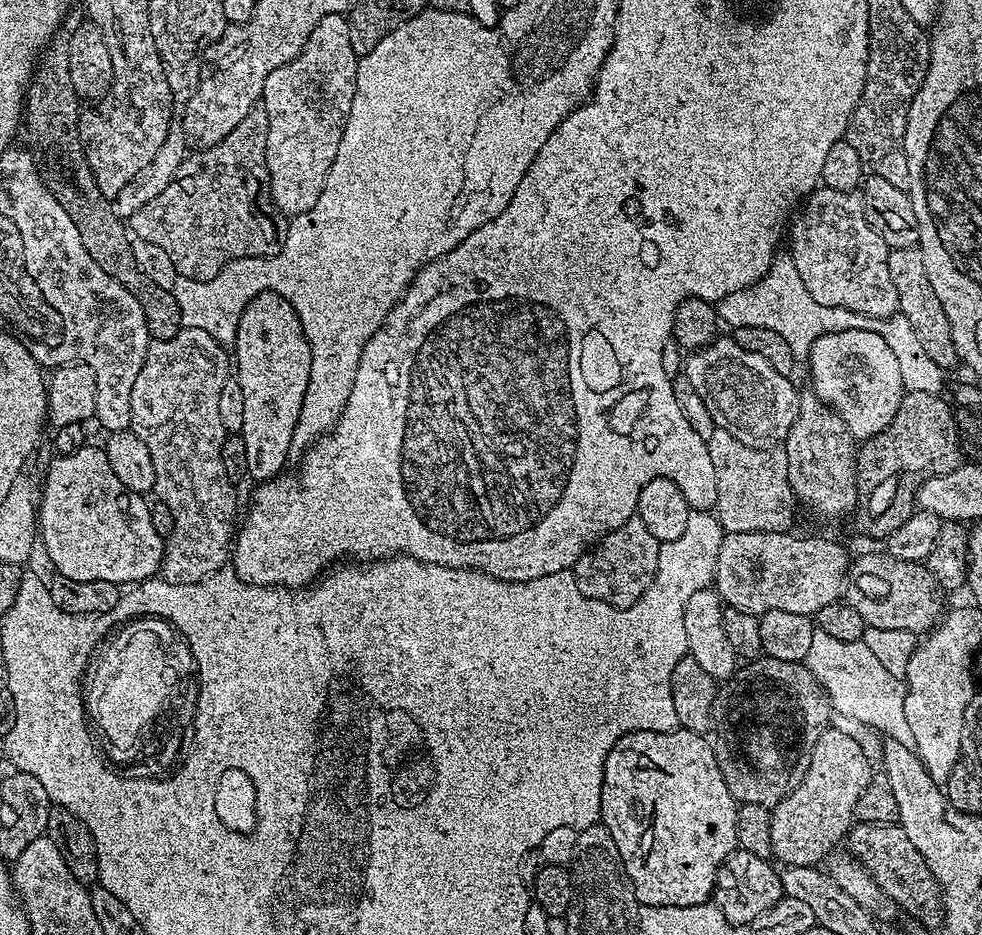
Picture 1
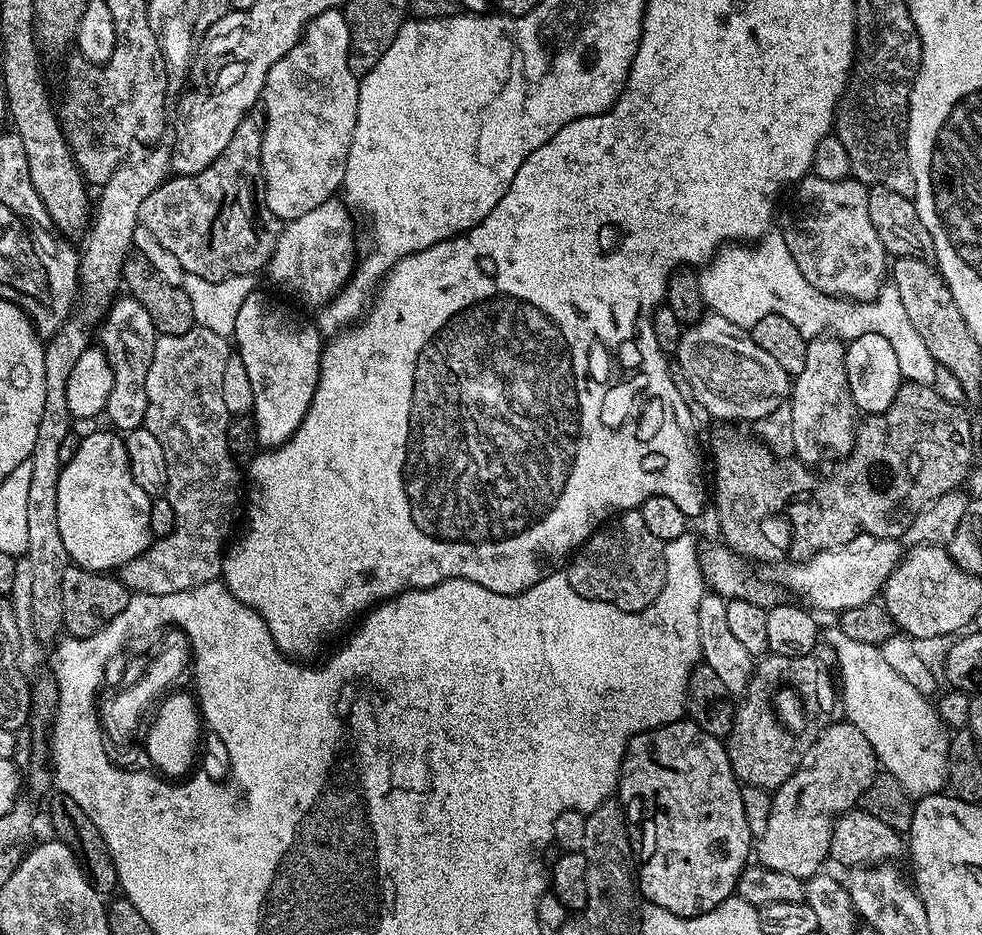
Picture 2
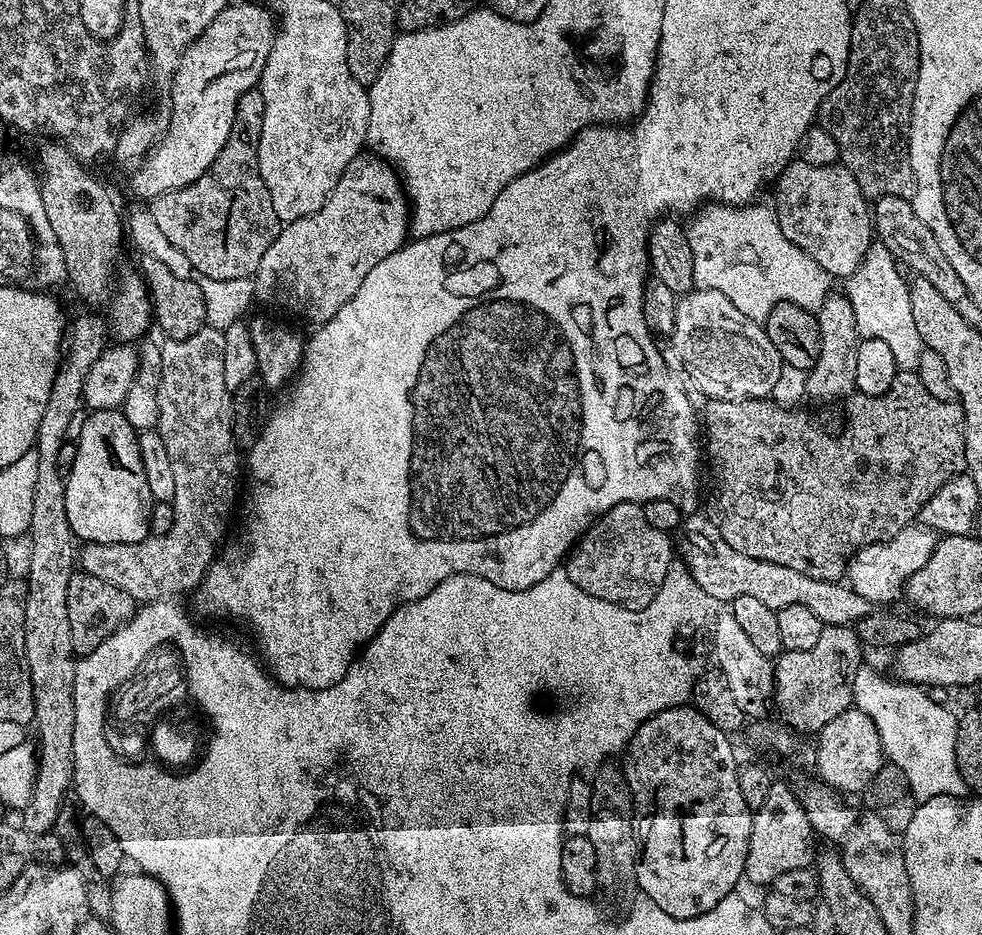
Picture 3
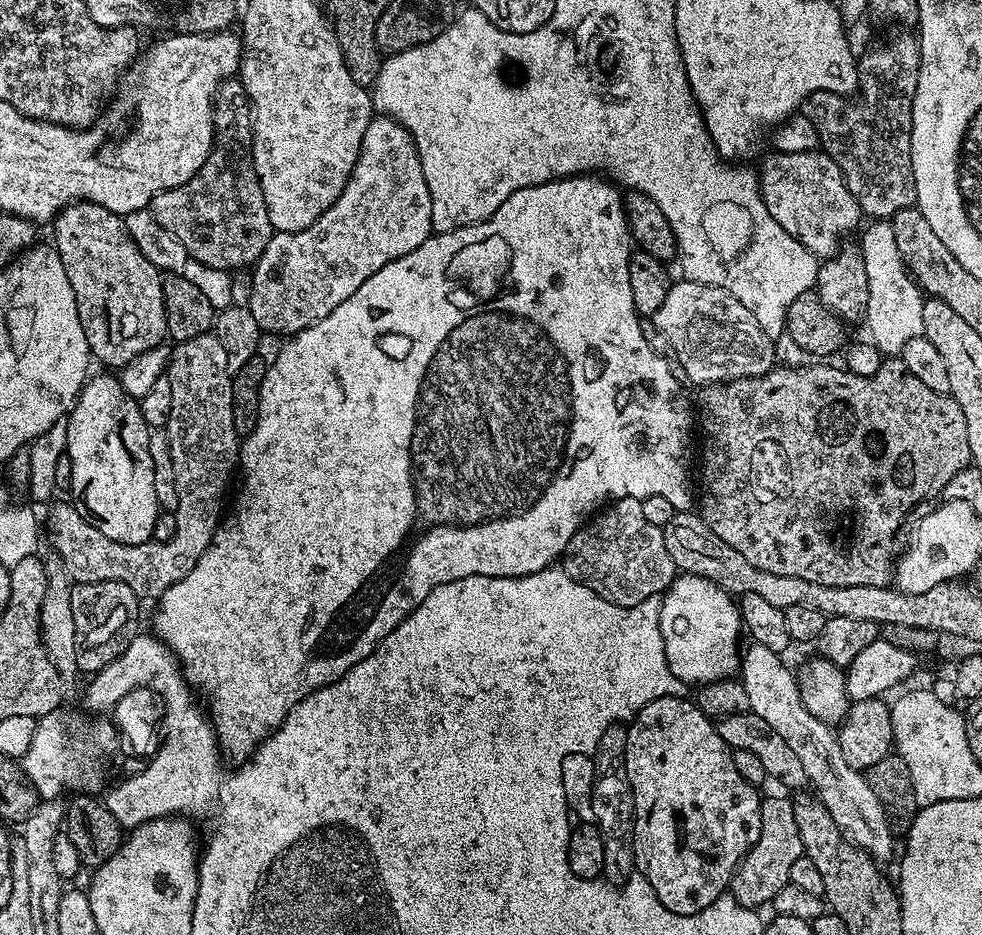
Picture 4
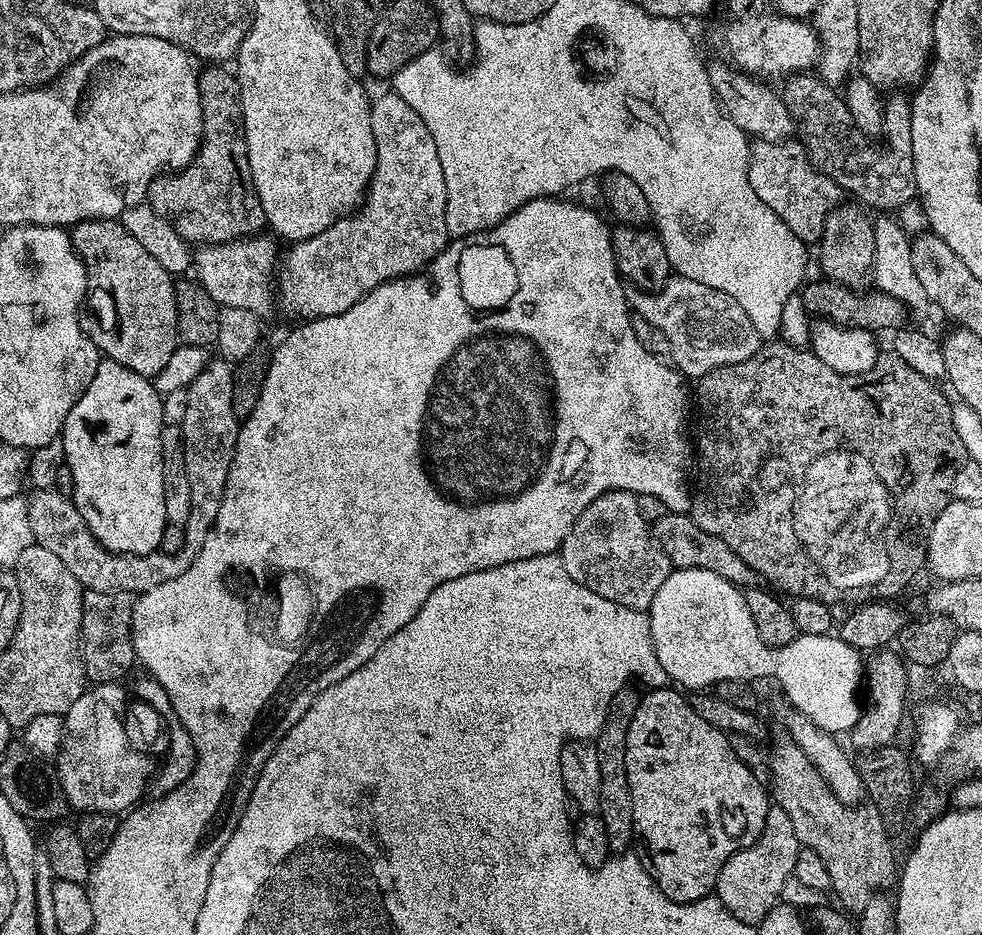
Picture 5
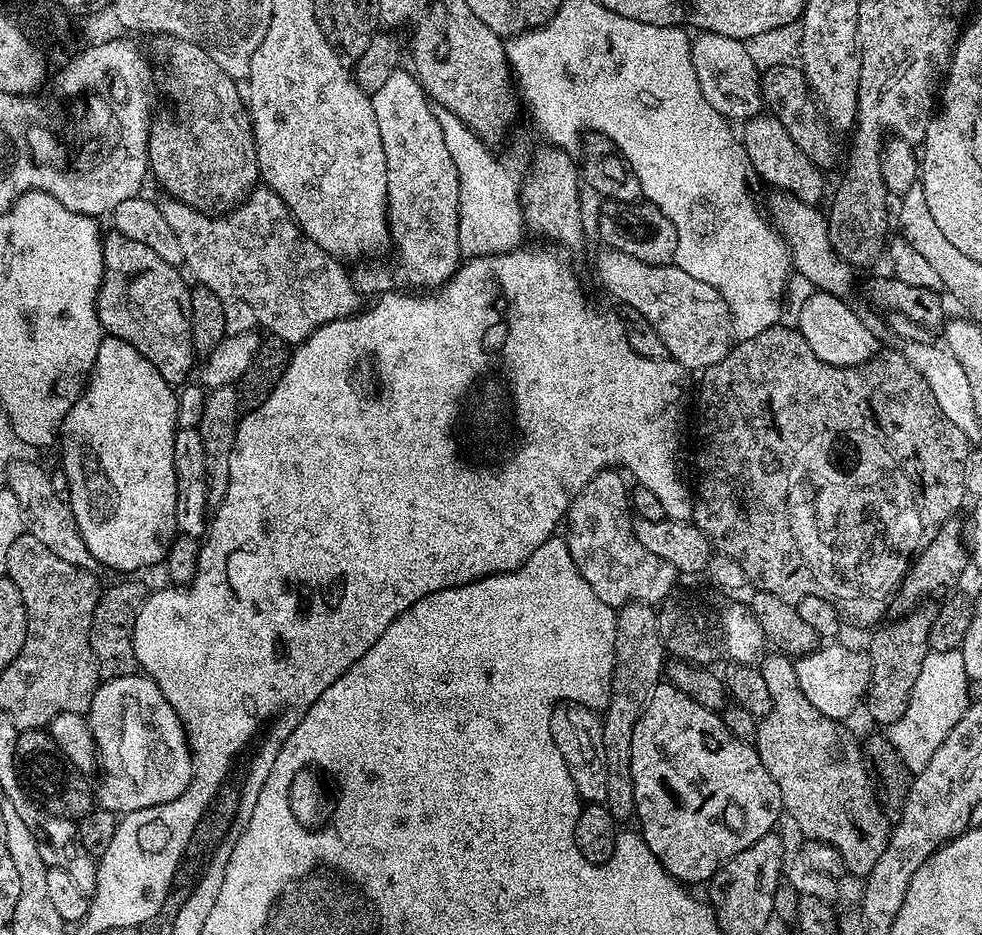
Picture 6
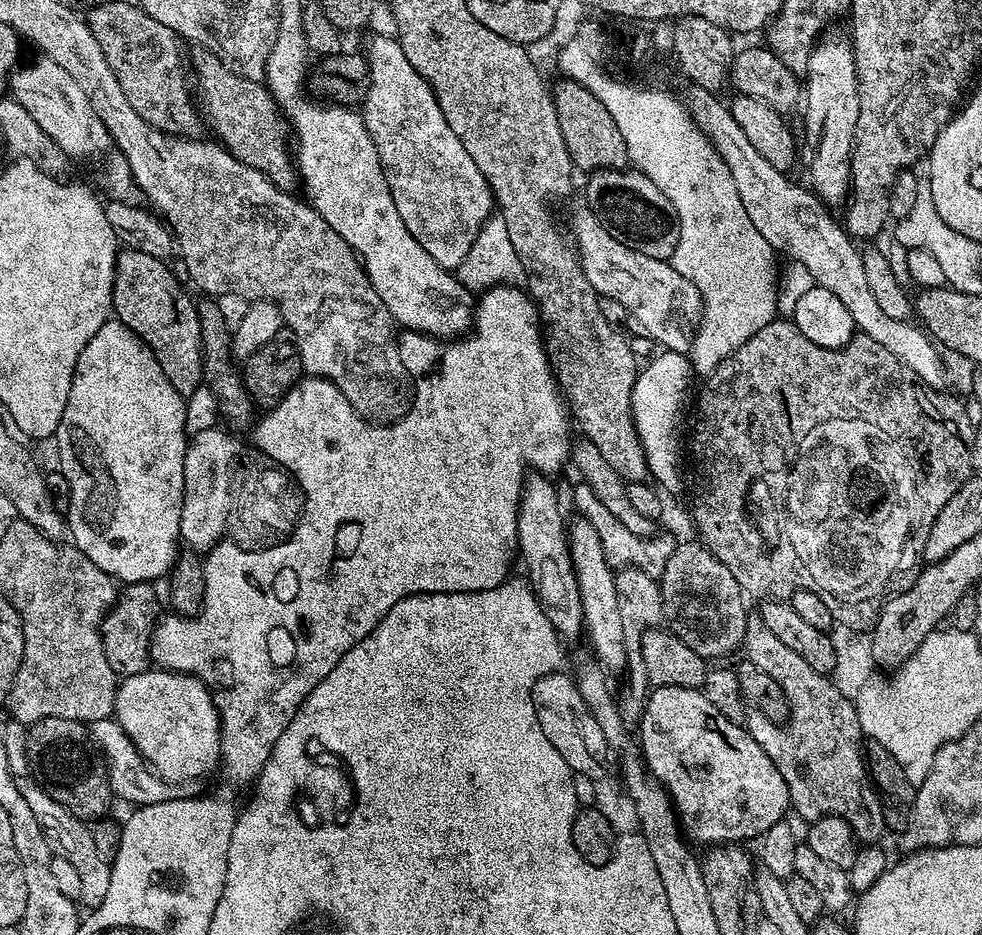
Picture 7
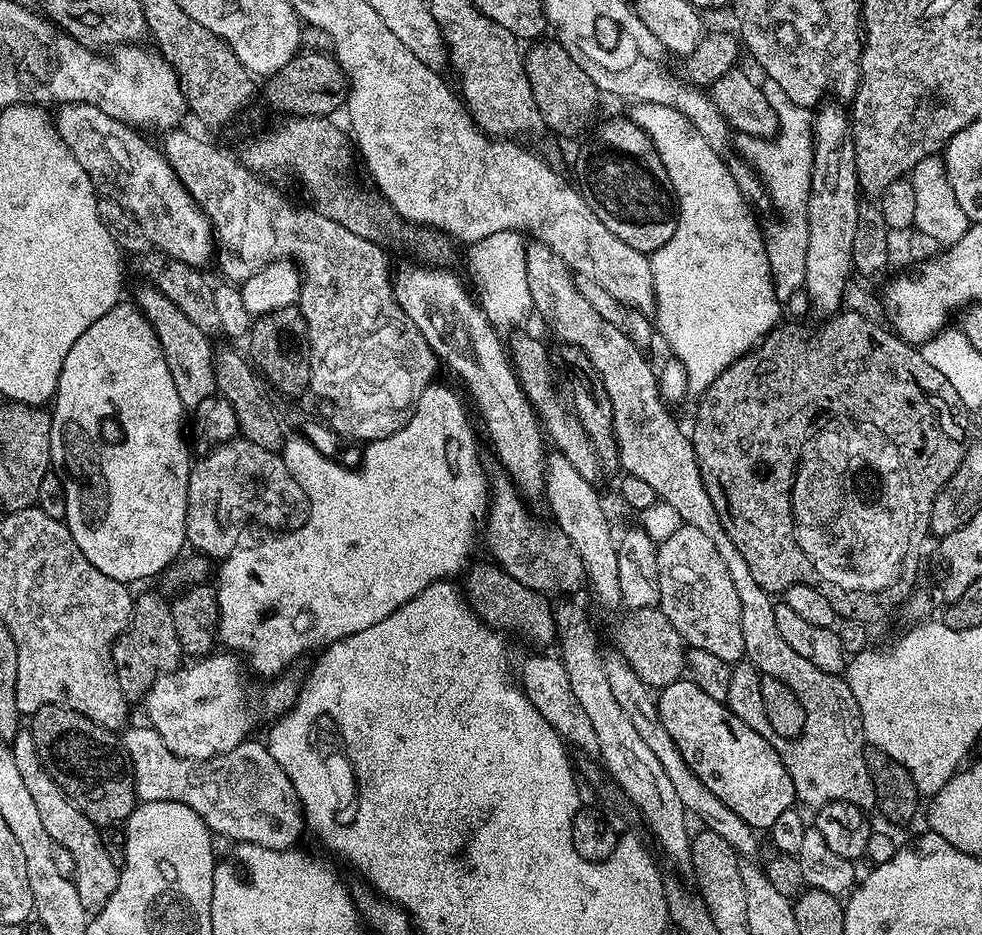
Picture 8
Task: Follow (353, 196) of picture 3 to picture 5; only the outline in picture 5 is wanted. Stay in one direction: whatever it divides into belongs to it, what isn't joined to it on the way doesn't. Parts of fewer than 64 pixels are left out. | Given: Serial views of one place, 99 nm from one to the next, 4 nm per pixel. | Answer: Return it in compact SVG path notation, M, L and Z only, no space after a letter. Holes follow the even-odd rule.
M395 94L380 96L371 101L372 129L376 143L376 173L368 191L351 216L343 221L348 232L329 230L297 240L288 253L283 253L278 264L278 304L288 316L300 315L304 320L317 320L319 316L333 316L350 310L359 300L379 284L411 276L427 269L438 253L450 243L446 226L446 178L442 176L442 162L438 146L426 128L402 97Z

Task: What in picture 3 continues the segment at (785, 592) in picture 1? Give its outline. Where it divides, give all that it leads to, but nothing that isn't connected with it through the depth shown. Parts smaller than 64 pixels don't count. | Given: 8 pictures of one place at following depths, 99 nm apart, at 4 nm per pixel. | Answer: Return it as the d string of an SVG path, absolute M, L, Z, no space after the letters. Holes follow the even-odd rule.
M919 522L908 524L898 530L894 538L868 544L857 550L855 556L848 561L847 583L873 606L888 606L891 600L896 600L899 596L901 599L911 576L918 574L918 570L930 562L930 554L936 549L937 541L937 533L931 528L926 528Z

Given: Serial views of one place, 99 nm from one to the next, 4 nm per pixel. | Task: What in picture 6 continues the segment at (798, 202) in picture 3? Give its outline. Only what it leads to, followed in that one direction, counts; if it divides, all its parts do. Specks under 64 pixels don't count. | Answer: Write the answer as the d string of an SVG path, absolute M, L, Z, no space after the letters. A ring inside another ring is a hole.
M761 114L752 117L743 125L743 128L744 154L748 158L751 171L755 175L757 172L769 184L769 189L797 196L807 204L819 205L821 203L820 199L824 196L825 173L815 164L811 164L806 158L806 154L802 154L802 150L798 150L798 146L794 146L794 138L790 138L790 134L786 134L782 122L778 122L771 114Z

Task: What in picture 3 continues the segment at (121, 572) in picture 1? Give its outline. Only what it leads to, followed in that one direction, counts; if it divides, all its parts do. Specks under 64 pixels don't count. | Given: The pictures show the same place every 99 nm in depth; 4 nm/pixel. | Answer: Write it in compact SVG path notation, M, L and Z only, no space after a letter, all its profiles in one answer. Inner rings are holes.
M97 408L87 413L80 437L74 440L76 453L74 466L68 473L66 486L66 518L72 527L72 535L84 544L137 544L149 536L148 523L153 499L146 474L142 470L140 437L134 426L126 422L123 411L115 408Z

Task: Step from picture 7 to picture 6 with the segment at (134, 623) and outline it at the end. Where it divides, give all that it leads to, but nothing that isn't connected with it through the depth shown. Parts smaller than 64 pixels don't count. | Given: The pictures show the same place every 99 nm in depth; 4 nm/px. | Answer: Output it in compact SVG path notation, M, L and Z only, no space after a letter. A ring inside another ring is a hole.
M124 578L121 584L113 588L105 587L100 594L98 606L94 606L94 618L90 622L90 646L94 650L96 665L104 680L113 680L123 676L135 676L138 672L134 654L134 622L138 610L148 599L149 589L144 589L140 578Z

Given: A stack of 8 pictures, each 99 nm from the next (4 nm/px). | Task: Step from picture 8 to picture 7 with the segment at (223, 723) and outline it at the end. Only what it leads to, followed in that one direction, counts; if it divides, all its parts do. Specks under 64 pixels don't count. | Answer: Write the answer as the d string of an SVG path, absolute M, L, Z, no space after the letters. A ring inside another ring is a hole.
M145 670L123 677L116 689L114 719L164 780L199 781L200 776L221 763L220 716L216 713L211 691L197 676Z

